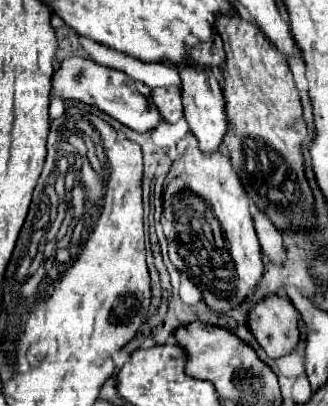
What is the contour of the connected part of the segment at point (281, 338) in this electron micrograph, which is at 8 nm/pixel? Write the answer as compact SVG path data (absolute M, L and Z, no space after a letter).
M268 296L248 316L248 328L258 336L260 346L270 358L280 358L298 350L300 314L288 296Z

